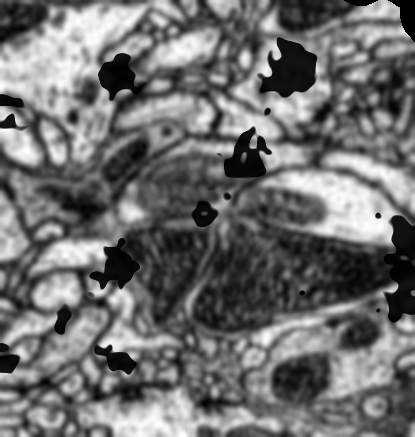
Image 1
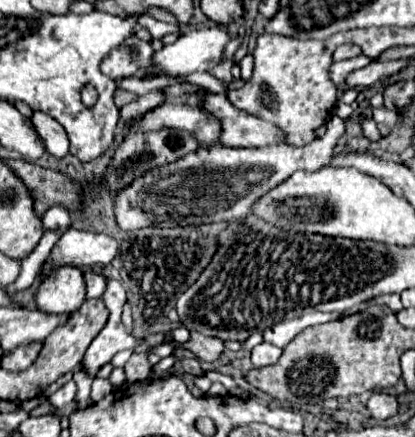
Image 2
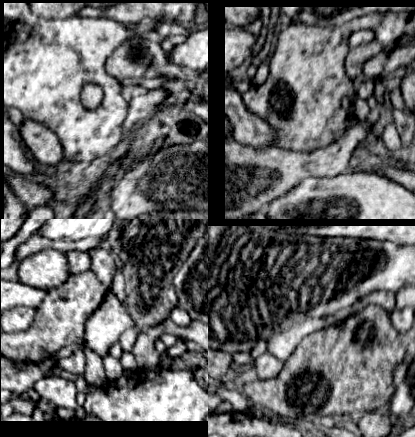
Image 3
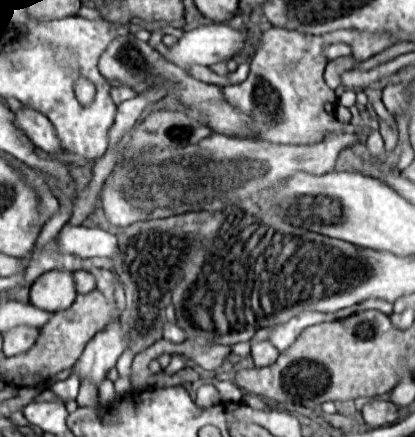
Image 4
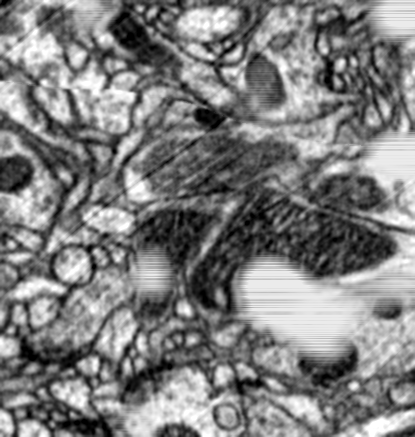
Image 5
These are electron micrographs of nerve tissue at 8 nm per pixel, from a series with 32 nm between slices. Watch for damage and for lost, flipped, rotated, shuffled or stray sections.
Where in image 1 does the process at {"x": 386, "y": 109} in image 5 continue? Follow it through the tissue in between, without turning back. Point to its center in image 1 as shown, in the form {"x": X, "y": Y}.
{"x": 384, "y": 117}

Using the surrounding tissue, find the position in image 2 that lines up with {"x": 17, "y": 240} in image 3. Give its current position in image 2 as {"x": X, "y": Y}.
{"x": 38, "y": 257}

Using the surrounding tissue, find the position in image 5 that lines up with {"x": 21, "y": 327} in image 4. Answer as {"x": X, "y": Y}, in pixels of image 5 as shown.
{"x": 46, "y": 299}

